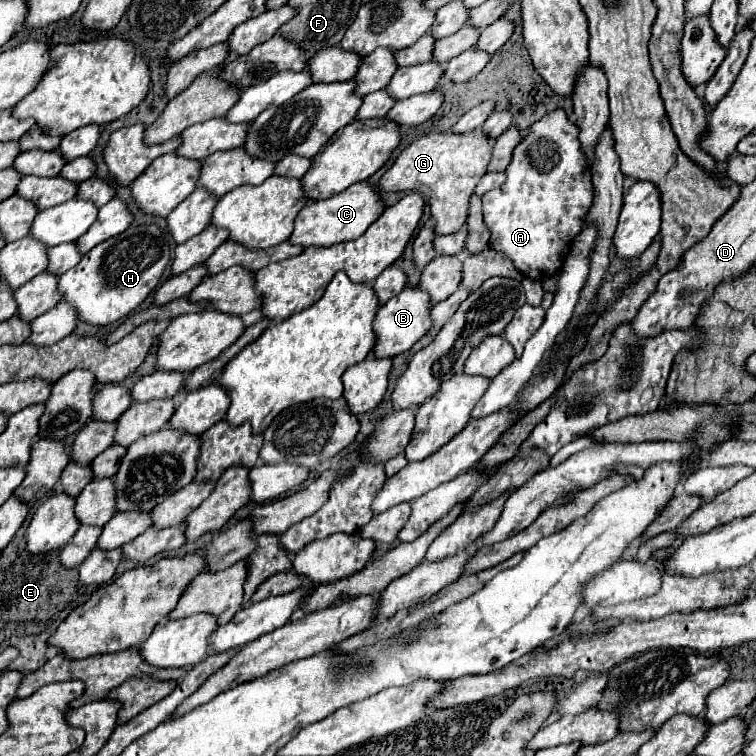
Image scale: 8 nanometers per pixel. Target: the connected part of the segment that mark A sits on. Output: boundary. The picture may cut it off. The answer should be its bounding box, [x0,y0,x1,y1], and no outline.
[481,108,595,282]

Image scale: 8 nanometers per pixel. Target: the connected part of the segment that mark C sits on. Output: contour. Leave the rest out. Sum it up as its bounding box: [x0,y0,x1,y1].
[289,182,383,248]

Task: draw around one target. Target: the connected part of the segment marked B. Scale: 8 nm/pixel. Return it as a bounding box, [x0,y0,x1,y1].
[371,288,431,358]

